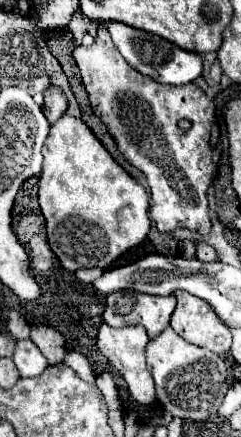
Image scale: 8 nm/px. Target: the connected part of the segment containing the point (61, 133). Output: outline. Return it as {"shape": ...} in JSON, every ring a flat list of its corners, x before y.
{"shape":[[64,114,56,120,50,126,42,154,44,162,38,182,40,210,46,218,48,244,68,272,94,266,108,268,122,252,146,238,150,232,148,192,110,156,80,118]]}

